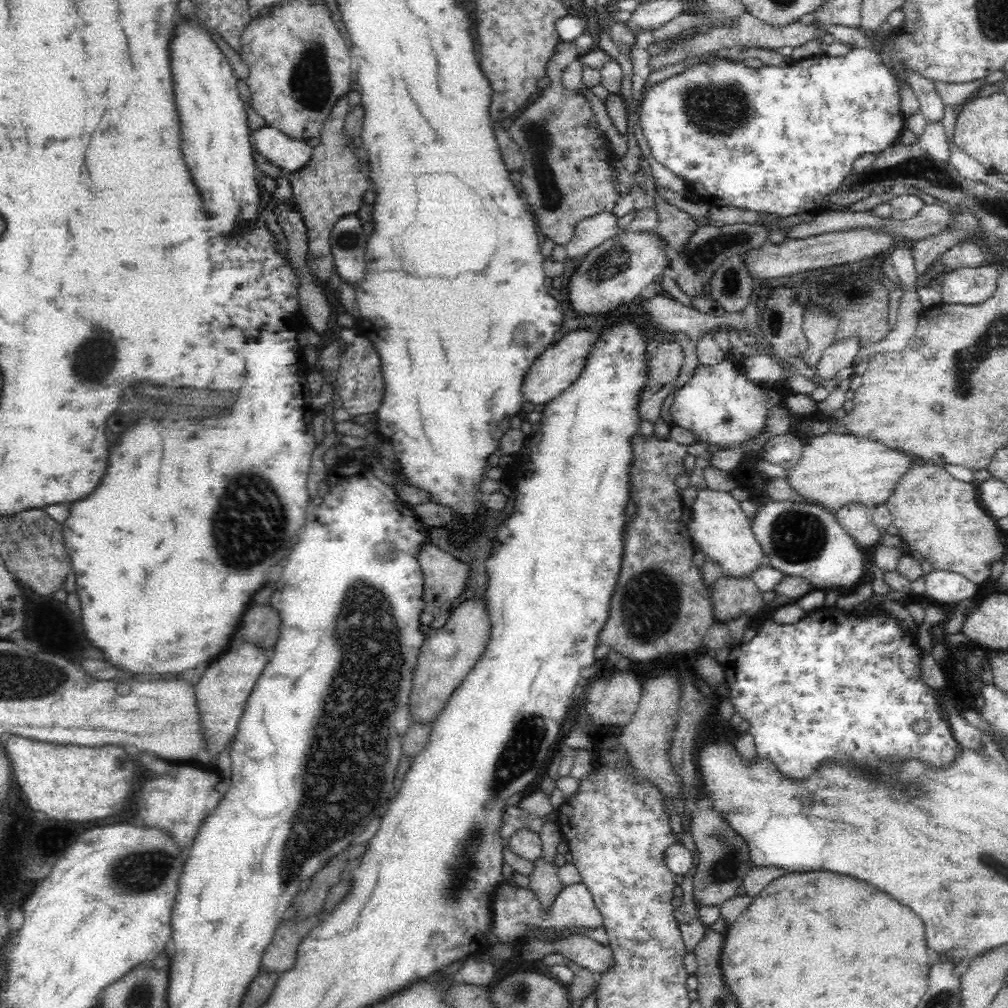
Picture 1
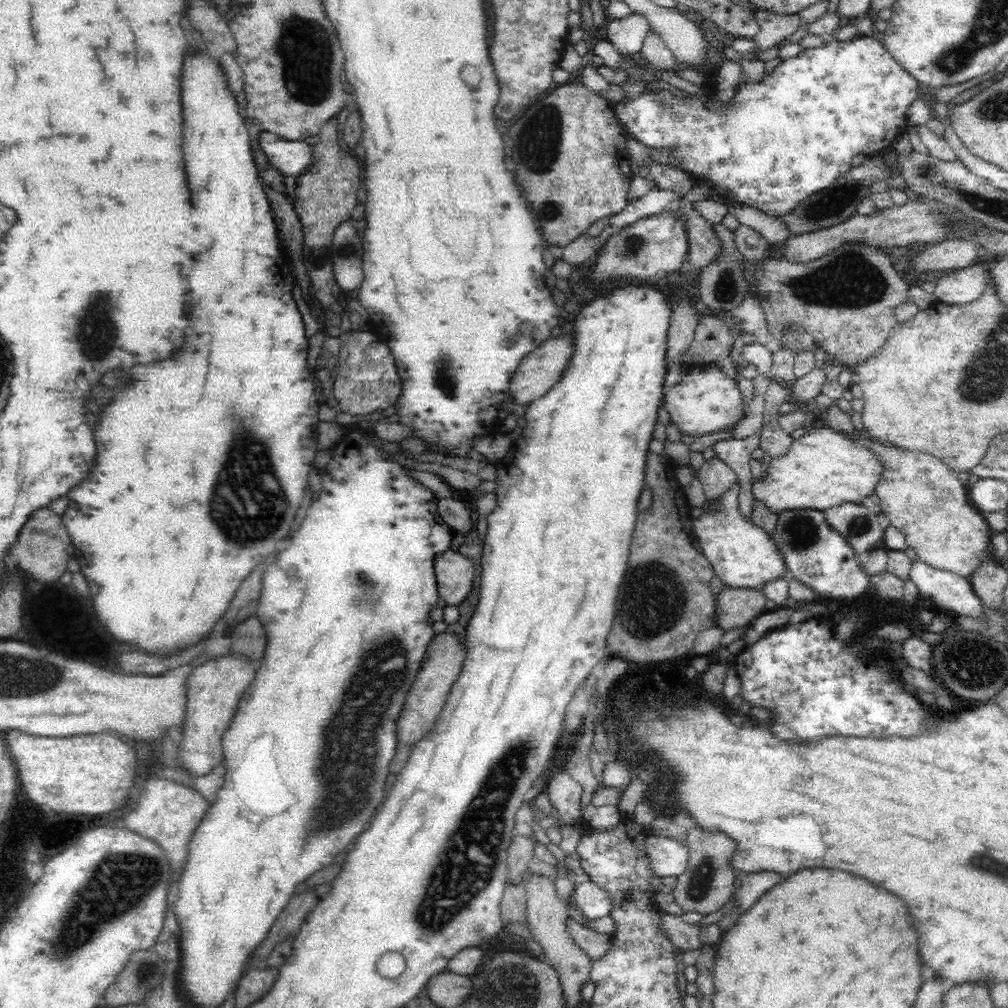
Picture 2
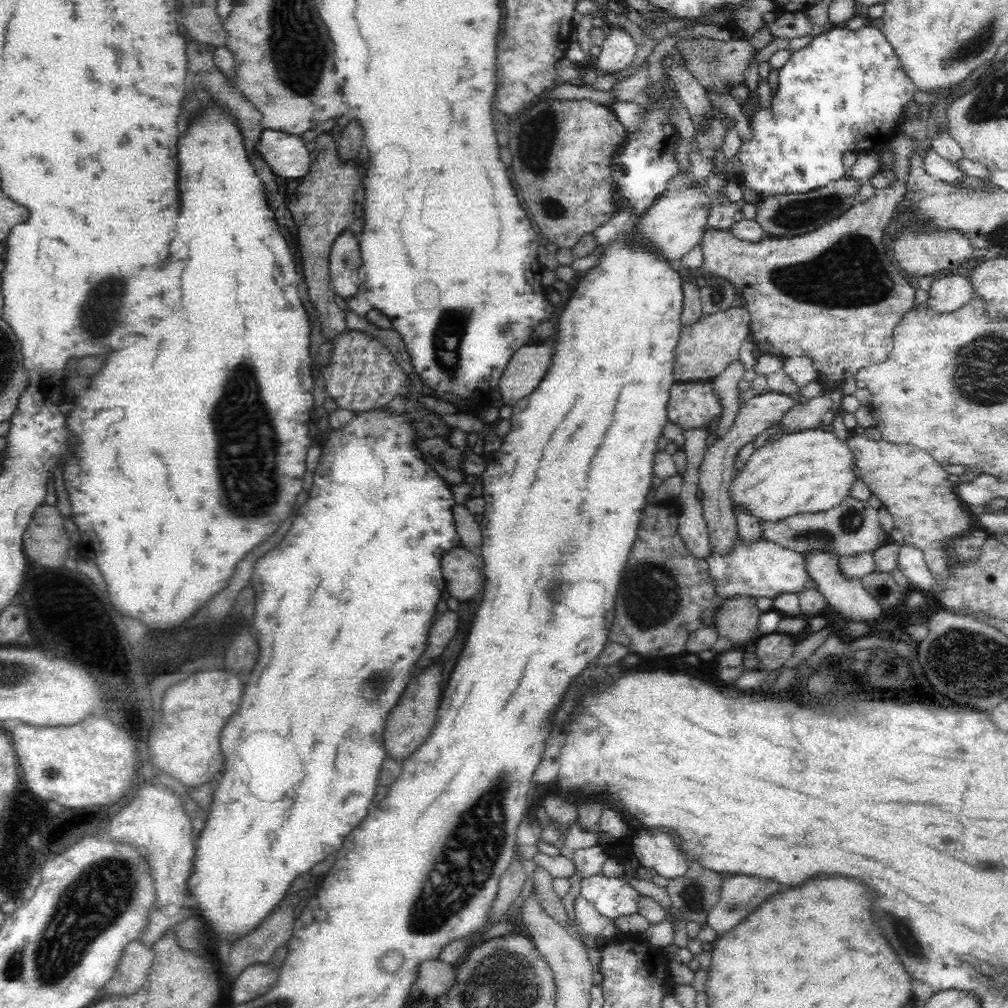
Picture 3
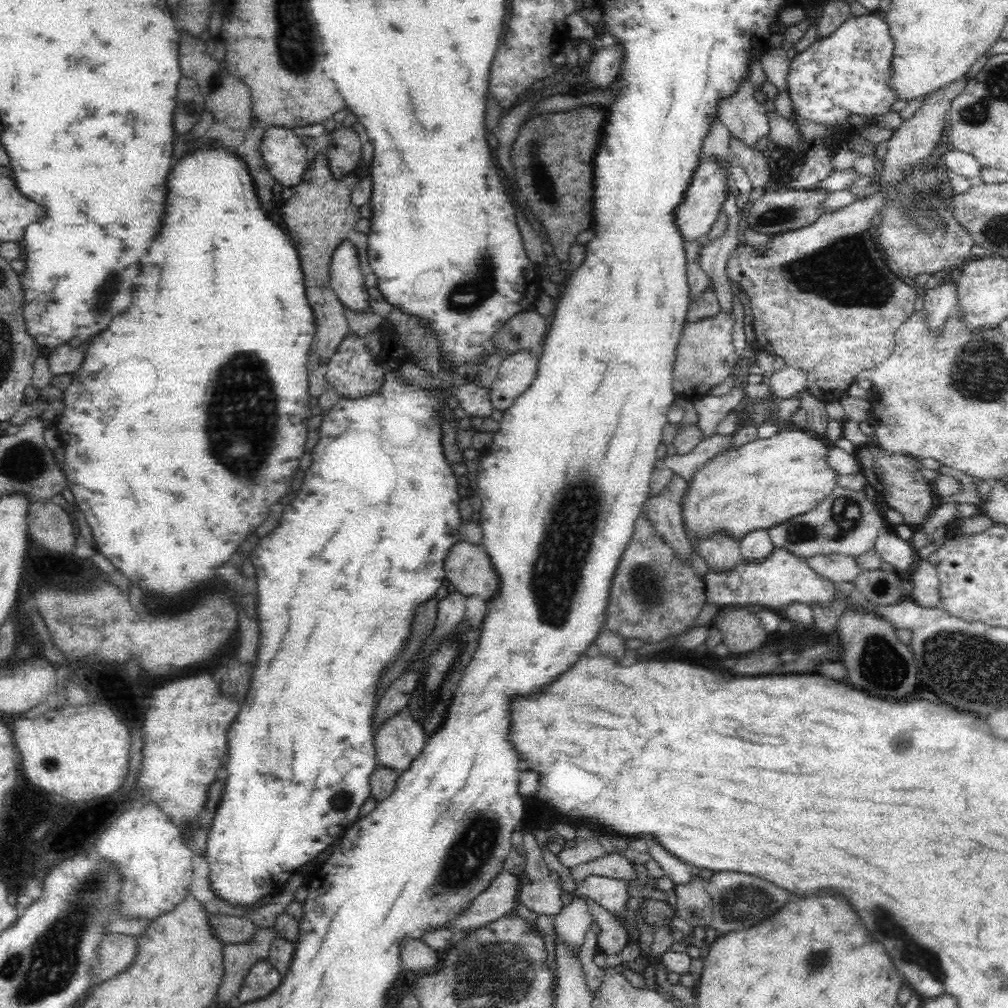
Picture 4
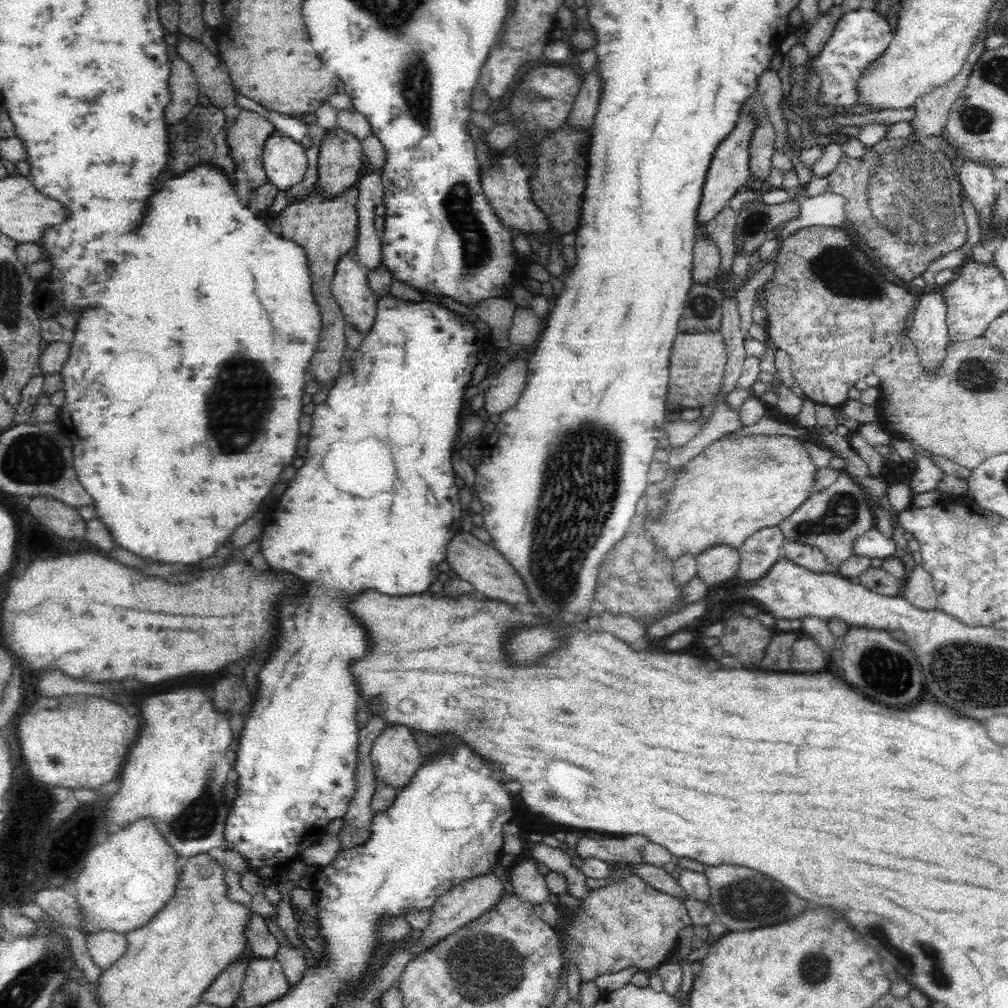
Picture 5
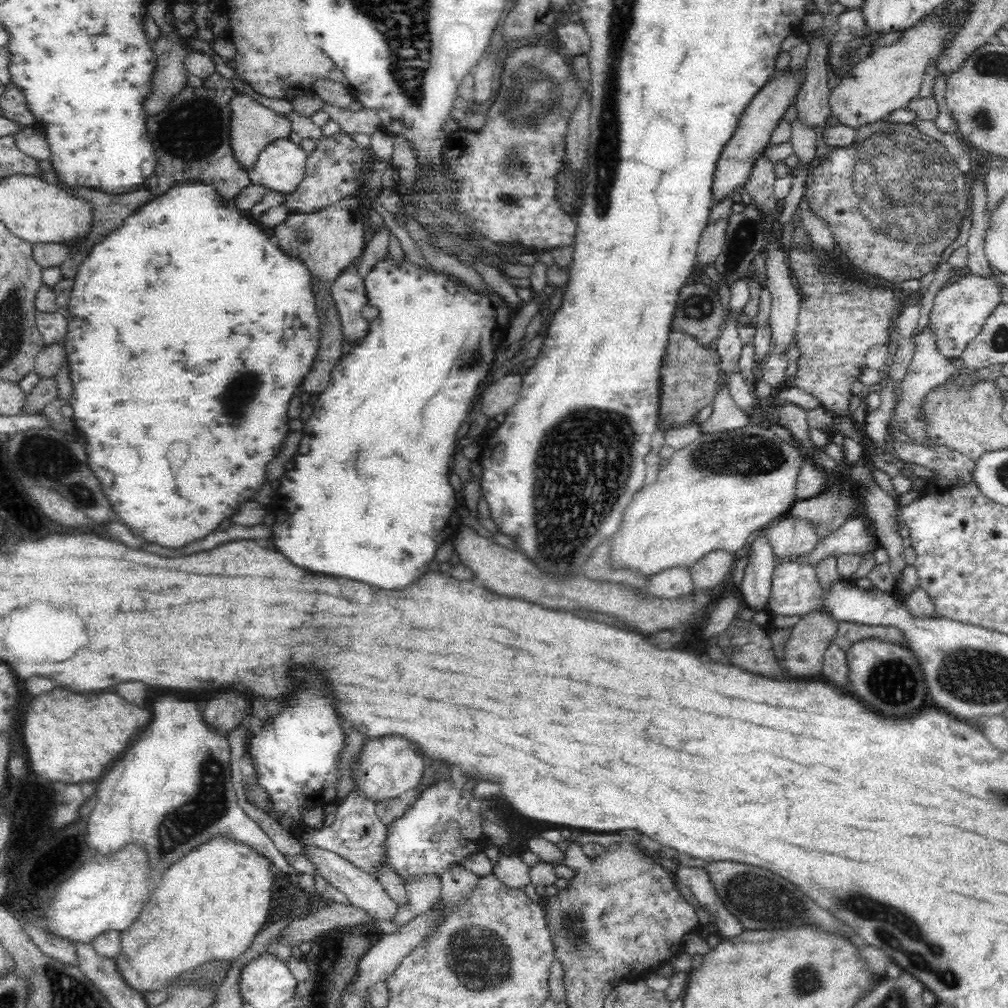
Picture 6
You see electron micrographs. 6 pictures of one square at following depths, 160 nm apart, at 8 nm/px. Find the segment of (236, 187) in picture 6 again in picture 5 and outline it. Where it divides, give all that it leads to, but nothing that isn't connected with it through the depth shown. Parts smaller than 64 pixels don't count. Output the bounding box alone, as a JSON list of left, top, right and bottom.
[168,105,236,186]

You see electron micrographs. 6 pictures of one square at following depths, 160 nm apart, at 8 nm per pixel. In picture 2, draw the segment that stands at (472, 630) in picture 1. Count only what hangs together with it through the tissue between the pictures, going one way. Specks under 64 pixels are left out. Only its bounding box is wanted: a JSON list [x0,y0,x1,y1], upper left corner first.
[397,630,465,744]

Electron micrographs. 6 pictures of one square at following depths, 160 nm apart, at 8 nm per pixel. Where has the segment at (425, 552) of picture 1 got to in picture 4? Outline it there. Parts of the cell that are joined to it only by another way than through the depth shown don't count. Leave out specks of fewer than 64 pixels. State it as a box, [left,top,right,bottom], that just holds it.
[443,543,499,601]

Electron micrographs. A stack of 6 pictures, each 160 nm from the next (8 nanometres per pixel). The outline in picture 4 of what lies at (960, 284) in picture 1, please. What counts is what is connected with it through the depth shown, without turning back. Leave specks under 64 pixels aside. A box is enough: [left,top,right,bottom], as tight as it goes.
[922,282,958,329]

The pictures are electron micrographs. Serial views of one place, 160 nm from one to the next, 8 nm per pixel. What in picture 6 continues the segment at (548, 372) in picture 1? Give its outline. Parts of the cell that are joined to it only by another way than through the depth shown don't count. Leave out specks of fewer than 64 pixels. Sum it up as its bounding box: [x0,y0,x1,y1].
[481,375,522,419]

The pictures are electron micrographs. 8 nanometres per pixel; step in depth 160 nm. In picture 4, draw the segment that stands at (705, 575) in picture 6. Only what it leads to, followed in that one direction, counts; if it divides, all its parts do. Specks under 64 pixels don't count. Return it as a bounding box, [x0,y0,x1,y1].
[697,533,743,570]

